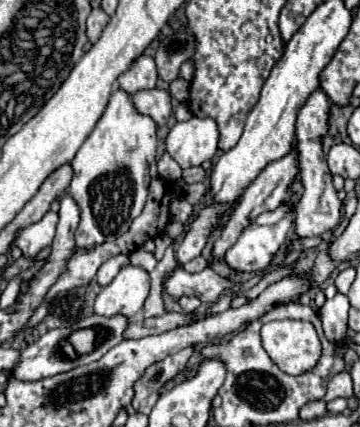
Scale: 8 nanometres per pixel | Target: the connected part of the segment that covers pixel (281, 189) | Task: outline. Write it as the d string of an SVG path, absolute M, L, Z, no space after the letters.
M292 146L292 150L290 150L290 154L286 154L286 156L282 156L280 160L274 160L274 162L270 162L260 174L258 174L258 178L246 188L246 192L244 192L244 196L242 196L242 200L240 200L240 204L236 206L236 210L234 210L234 214L232 214L232 218L230 218L230 222L228 222L228 226L224 228L224 232L222 232L222 236L218 238L218 242L214 244L214 256L218 258L218 260L222 260L224 258L224 254L226 254L226 250L236 242L236 238L242 234L242 230L250 224L250 220L252 218L256 218L258 214L262 214L262 212L268 212L268 210L276 210L280 204L282 204L282 200L286 198L286 194L288 194L288 190L290 190L290 184L294 182L294 178L298 176L298 148L296 146Z

